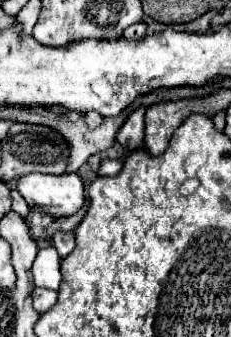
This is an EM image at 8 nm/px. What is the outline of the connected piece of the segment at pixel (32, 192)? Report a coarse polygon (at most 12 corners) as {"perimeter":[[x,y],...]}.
{"perimeter":[[29,174],[29,208],[73,216],[85,204],[79,174]]}

